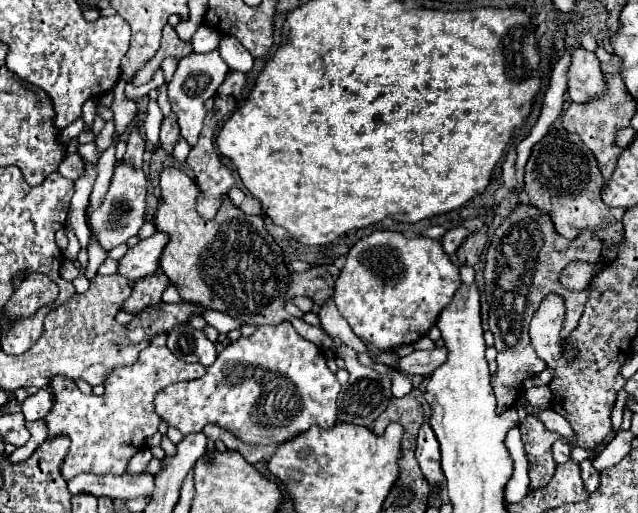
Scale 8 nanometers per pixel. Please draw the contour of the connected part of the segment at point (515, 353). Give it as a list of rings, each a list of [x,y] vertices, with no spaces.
[[[518,203],[494,231],[494,239],[488,247],[484,263],[484,291],[490,305],[488,325],[494,333],[494,347],[498,351],[498,369],[492,373],[490,379],[498,413],[514,407],[516,399],[522,393],[524,379],[530,379],[532,375],[544,371],[544,361],[536,355],[528,337],[530,319],[534,317],[542,299],[548,293],[570,295],[570,291],[564,291],[564,287],[560,287],[560,271],[568,263],[580,259],[592,259],[596,263],[596,259],[600,259],[600,249],[602,241],[590,229],[584,229],[576,239],[570,241],[554,229],[548,213],[526,203]]]

